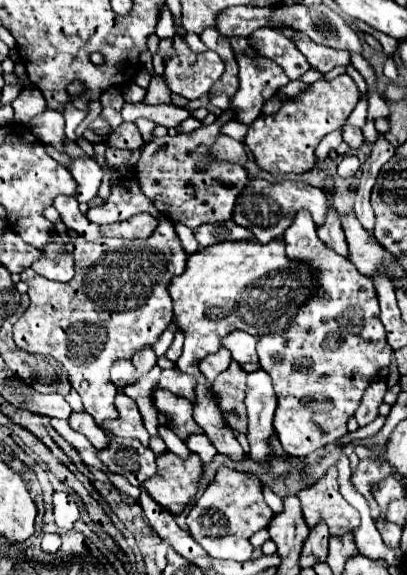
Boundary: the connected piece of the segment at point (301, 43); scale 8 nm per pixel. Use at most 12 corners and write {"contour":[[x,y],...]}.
{"contour":[[301,31],[293,43],[311,67],[327,73],[351,65],[349,51],[317,45]]}

